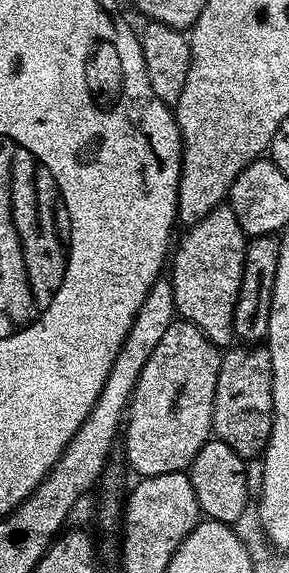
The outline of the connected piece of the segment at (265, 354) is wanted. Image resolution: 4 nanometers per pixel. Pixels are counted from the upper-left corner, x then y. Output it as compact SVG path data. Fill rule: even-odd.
M233 346L222 355L215 398L213 399L213 431L212 435L223 441L235 454L260 457L269 445L269 435L273 429L273 371L269 349L265 346Z

